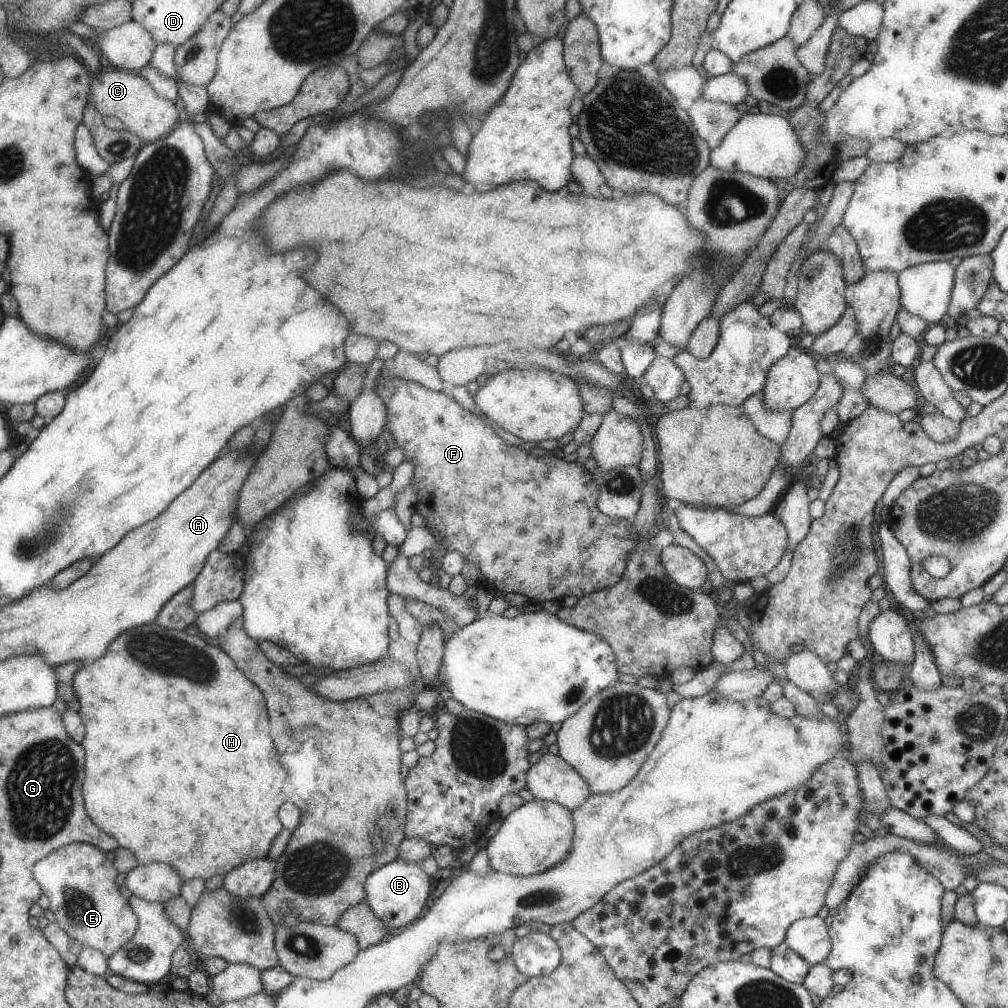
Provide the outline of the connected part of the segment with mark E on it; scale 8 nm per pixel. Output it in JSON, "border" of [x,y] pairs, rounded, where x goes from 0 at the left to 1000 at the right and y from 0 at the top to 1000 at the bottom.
{"border":[[[72,836],[68,839],[61,839],[55,843],[49,851],[43,851],[33,861],[33,871],[39,875],[43,887],[49,894],[48,902],[53,906],[58,921],[66,927],[69,935],[95,940],[105,946],[112,948],[120,942],[120,938],[131,933],[132,926],[137,921],[136,909],[130,905],[127,893],[118,885],[114,871],[118,864],[113,855],[106,851],[103,843],[88,836]]]}

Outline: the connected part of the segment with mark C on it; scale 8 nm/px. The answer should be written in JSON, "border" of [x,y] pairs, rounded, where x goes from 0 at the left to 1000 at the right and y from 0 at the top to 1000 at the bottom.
{"border":[[[103,63],[91,78],[91,101],[103,115],[116,115],[120,118],[125,129],[137,135],[142,143],[151,142],[158,137],[158,133],[166,133],[172,129],[176,121],[176,107],[170,100],[160,99],[146,79],[136,75],[136,71],[121,70]]]}

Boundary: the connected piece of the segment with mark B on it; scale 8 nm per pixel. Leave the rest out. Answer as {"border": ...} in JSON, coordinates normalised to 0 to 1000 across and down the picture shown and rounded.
{"border":[[[392,852],[377,859],[361,875],[360,895],[368,901],[368,905],[378,913],[384,925],[394,925],[406,916],[412,914],[422,903],[420,897],[426,887],[426,871],[420,865],[417,857],[398,855]]]}

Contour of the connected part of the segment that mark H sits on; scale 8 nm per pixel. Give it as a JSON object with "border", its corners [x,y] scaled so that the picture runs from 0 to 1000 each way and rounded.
{"border":[[[154,617],[144,618],[120,627],[102,653],[84,657],[74,670],[73,682],[79,696],[78,705],[86,720],[82,740],[86,744],[84,796],[88,800],[88,808],[92,808],[91,813],[100,823],[112,828],[120,840],[132,845],[138,858],[164,855],[174,860],[182,873],[199,871],[203,874],[215,867],[225,867],[233,859],[261,851],[265,847],[271,829],[279,823],[275,802],[285,795],[285,790],[279,786],[283,766],[277,760],[275,748],[269,740],[261,690],[247,677],[247,673],[243,673],[242,667],[227,650],[217,642],[205,639],[197,629],[188,630],[184,626],[166,625]]]}

